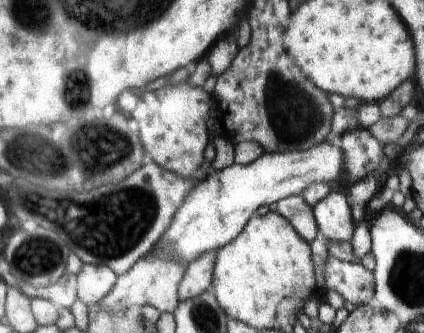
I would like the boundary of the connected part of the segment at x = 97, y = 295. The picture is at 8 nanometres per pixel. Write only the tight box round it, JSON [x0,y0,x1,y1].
[77,264,117,306]

